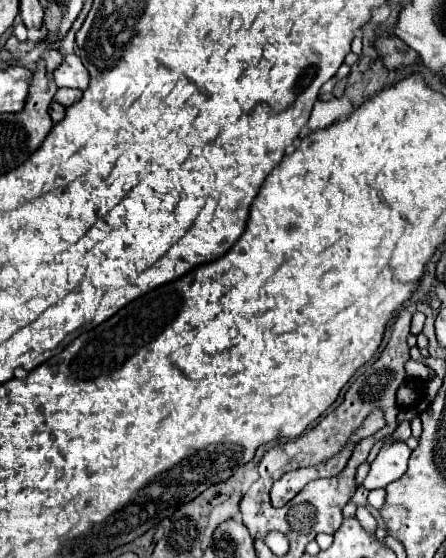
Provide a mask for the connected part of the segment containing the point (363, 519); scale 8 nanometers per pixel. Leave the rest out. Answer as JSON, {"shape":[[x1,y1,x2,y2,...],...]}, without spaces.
{"shape":[[358,508,356,518,358,518,358,522,362,524,362,528,364,528,368,534,374,536,374,530,376,530,376,520,374,520,374,516,372,516,366,508]]}

